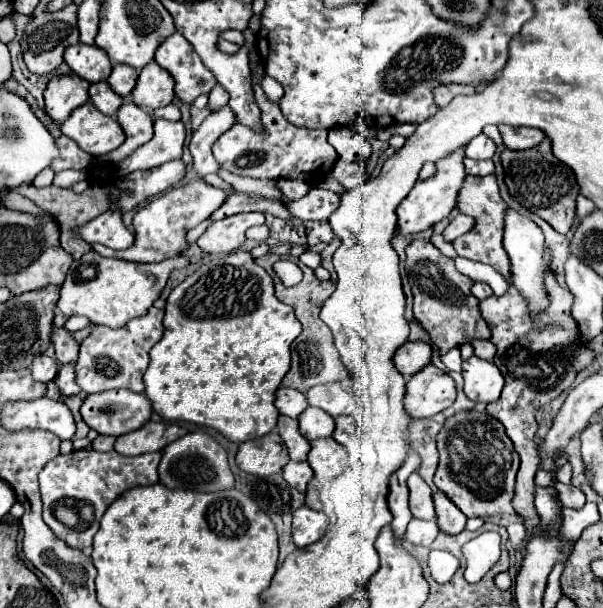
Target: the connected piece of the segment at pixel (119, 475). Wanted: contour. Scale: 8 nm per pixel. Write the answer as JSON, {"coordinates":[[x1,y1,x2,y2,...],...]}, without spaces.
{"coordinates":[[94,449,58,455,40,473,40,493,44,501,46,525,72,549,82,551,84,547,92,547,94,535,100,525,98,521,116,497,132,487,158,483,160,457,160,451,144,453,138,457,124,457,116,451,98,453]]}

